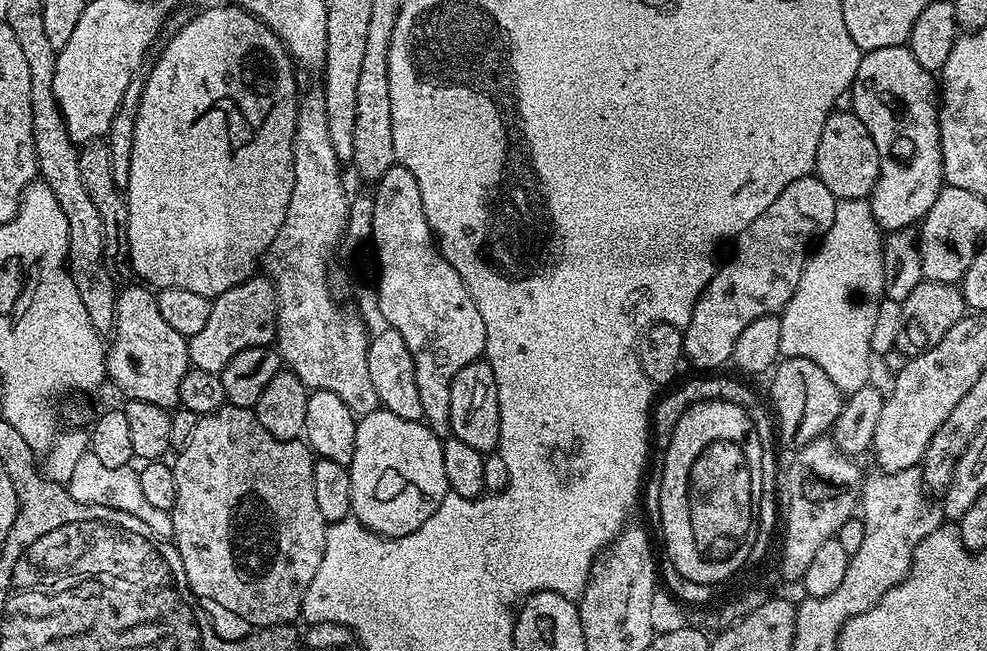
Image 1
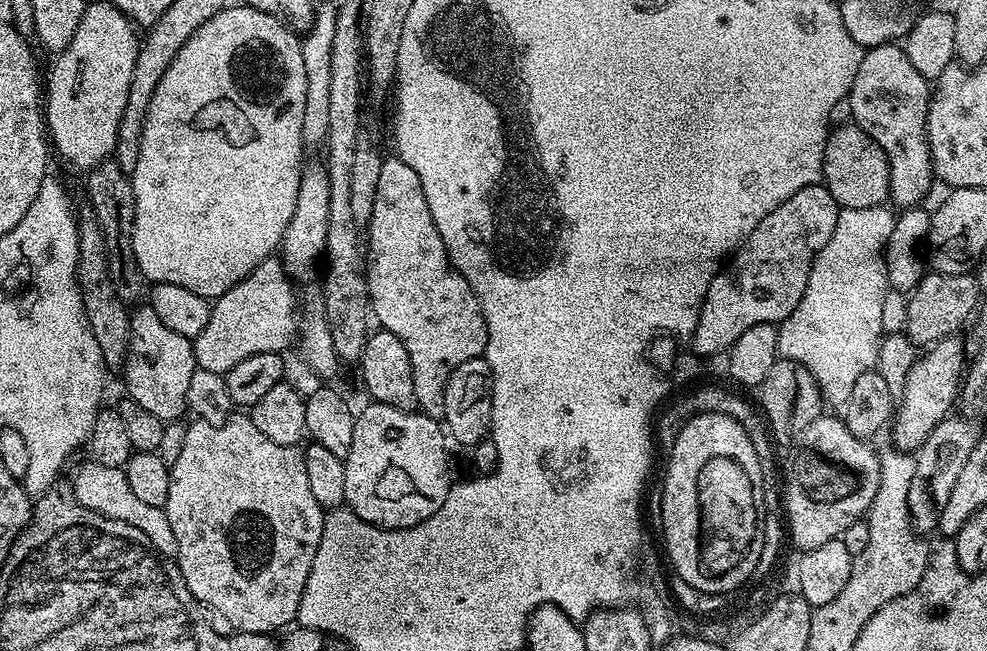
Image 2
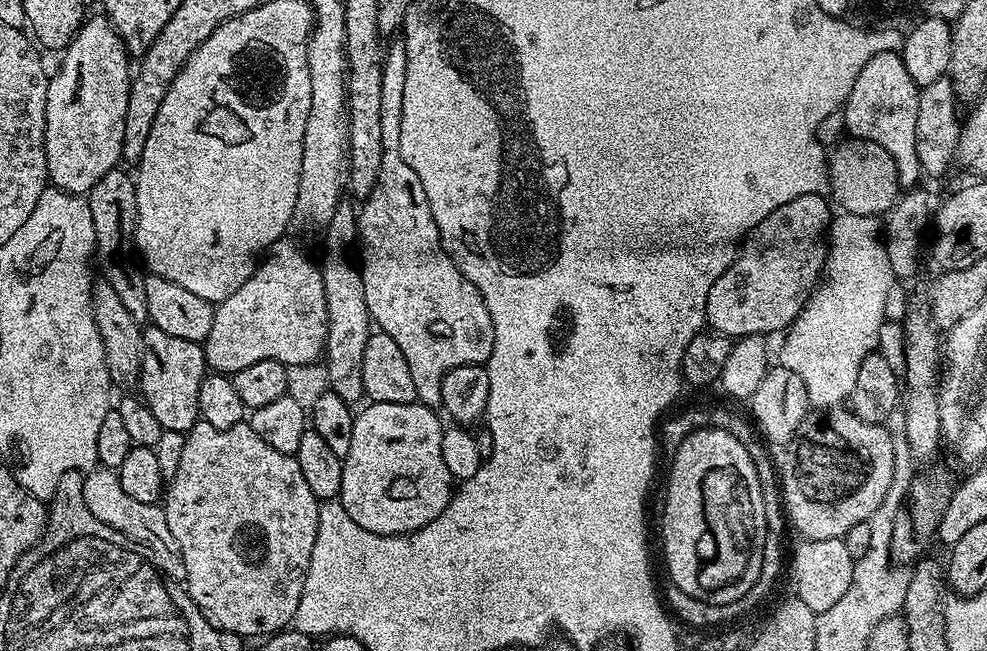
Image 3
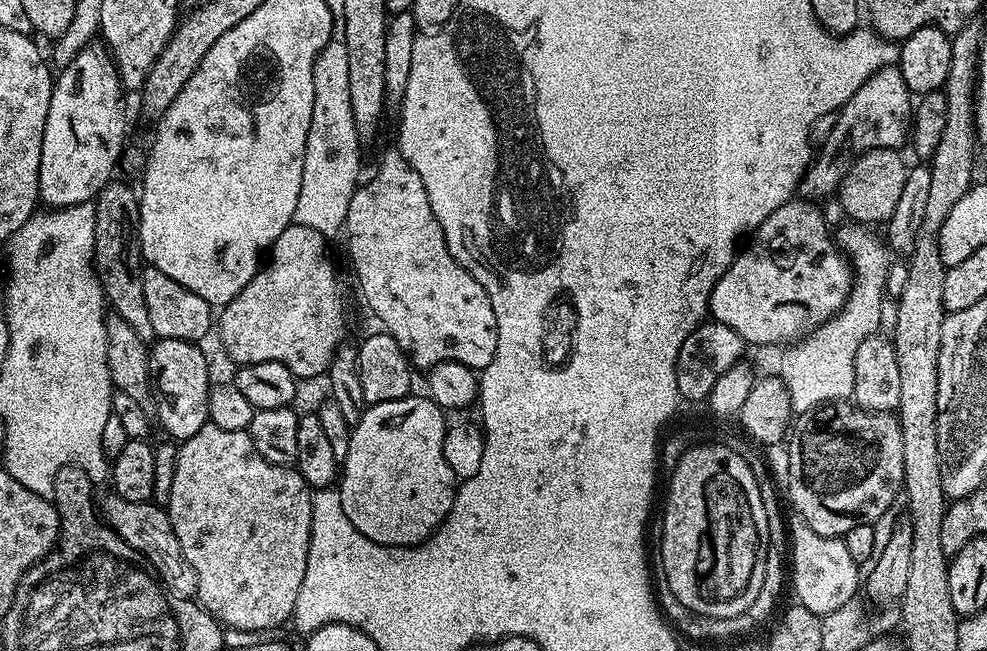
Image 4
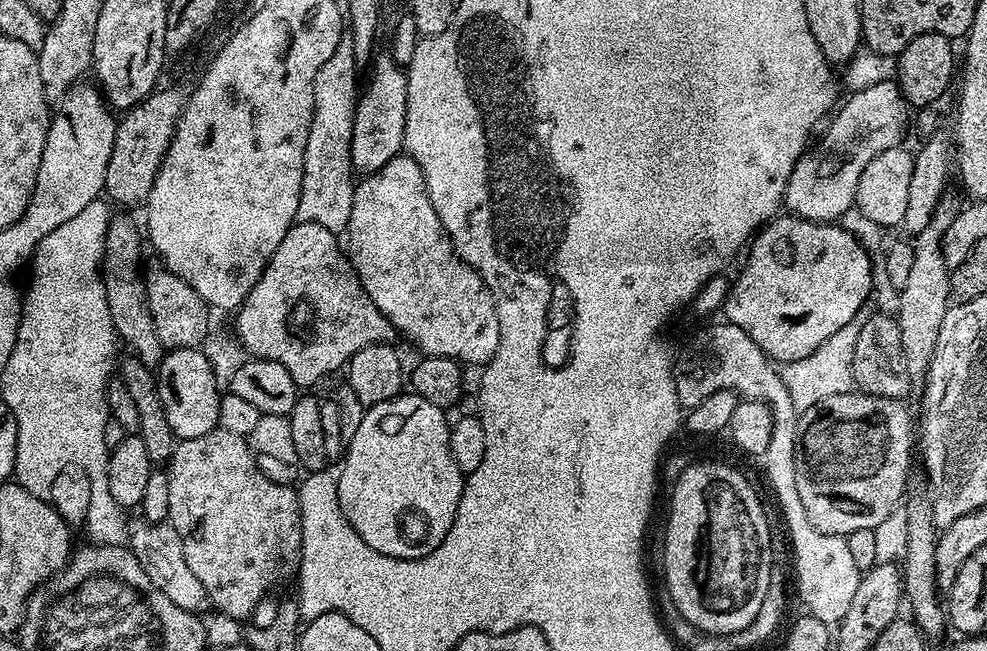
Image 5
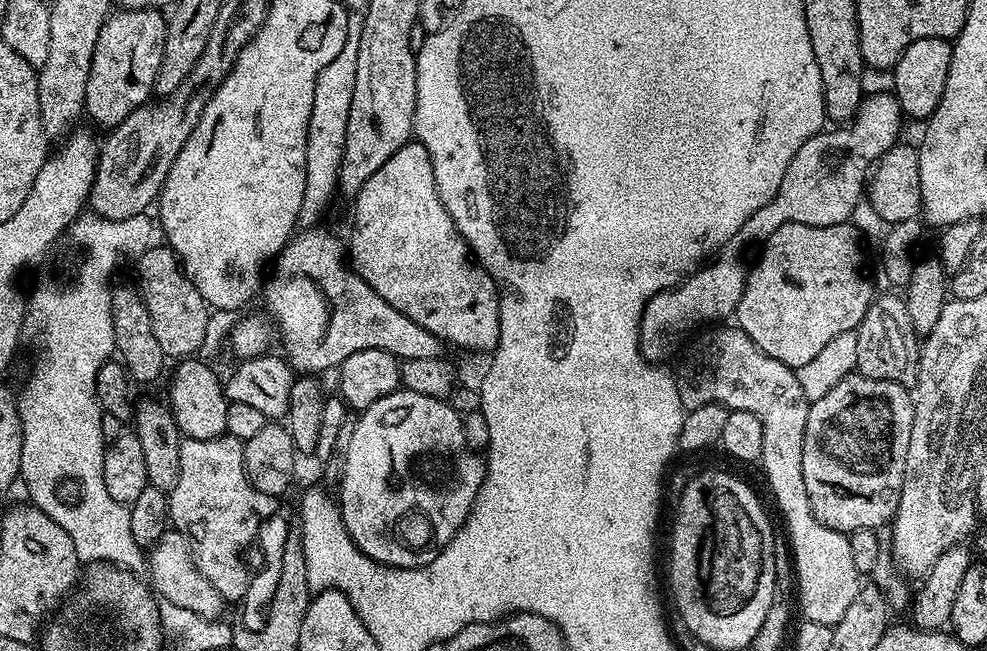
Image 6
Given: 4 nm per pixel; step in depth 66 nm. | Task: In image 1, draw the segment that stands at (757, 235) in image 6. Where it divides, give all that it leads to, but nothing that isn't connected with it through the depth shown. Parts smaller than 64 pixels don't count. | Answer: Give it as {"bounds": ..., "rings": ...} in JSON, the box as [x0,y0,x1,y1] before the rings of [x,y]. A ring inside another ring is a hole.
{"bounds":[850,45,945,228],"rings":[[[905,45],[882,46],[882,50],[870,50],[860,57],[858,74],[850,89],[851,111],[870,130],[874,146],[886,150],[892,156],[900,156],[900,184],[904,187],[904,201],[901,202],[899,227],[911,228],[919,225],[924,216],[934,206],[941,188],[945,187],[942,170],[942,150],[940,149],[940,109],[938,107],[938,80],[933,73],[921,66],[918,58]]]}

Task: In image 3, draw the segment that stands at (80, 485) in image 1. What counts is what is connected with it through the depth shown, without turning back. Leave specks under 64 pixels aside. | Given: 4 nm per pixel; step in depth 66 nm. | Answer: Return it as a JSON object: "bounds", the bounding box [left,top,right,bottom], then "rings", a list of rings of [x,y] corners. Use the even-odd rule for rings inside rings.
{"bounds":[82,466,186,582],"rings":[[[97,466],[85,475],[82,498],[86,498],[86,507],[90,509],[90,514],[94,514],[94,518],[98,518],[98,522],[106,522],[106,526],[126,534],[132,540],[142,542],[157,569],[165,577],[176,582],[184,580],[186,566],[182,562],[178,542],[174,542],[174,534],[170,534],[170,526],[166,523],[166,514],[160,504],[147,504],[130,498],[130,494],[122,490],[119,475],[113,469],[103,466]]]}

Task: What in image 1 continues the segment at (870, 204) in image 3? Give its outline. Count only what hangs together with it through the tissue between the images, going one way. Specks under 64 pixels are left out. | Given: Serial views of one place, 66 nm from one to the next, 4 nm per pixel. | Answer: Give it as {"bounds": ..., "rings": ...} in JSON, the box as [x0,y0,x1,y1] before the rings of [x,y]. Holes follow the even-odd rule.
{"bounds":[815,110,881,201],"rings":[[[833,110],[826,118],[826,126],[822,126],[822,138],[818,138],[818,154],[816,155],[815,175],[826,182],[826,190],[836,196],[837,201],[871,197],[876,183],[880,180],[881,149],[874,146],[874,138],[870,138],[870,130],[862,126],[855,112],[851,110]]]}

